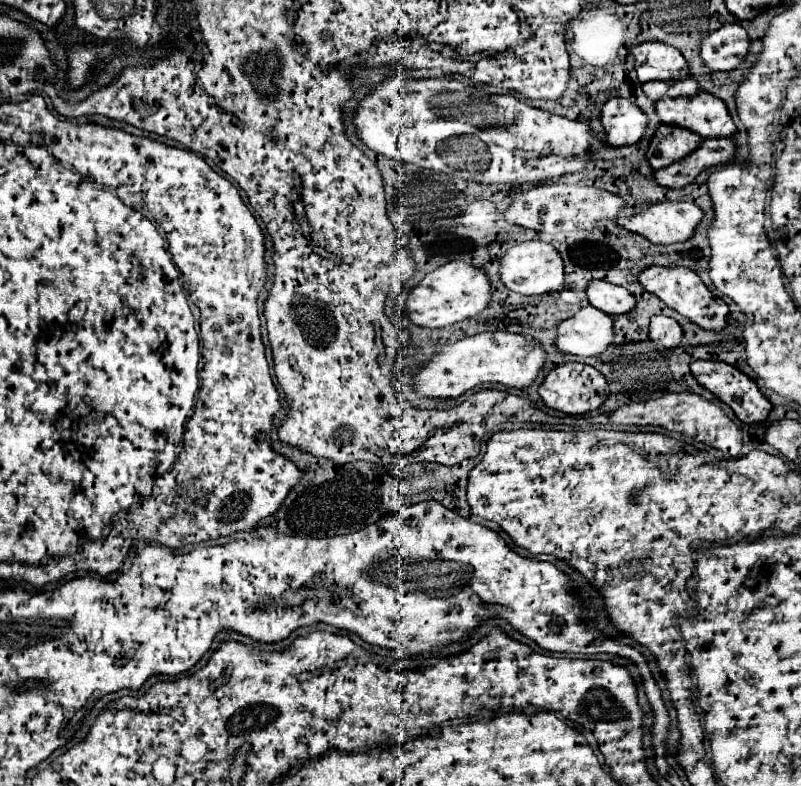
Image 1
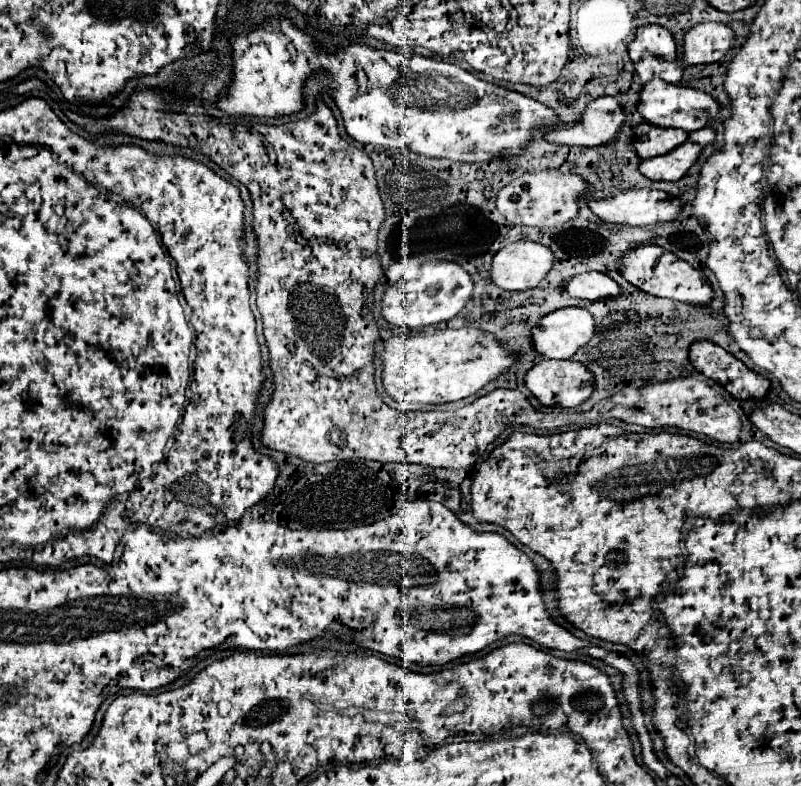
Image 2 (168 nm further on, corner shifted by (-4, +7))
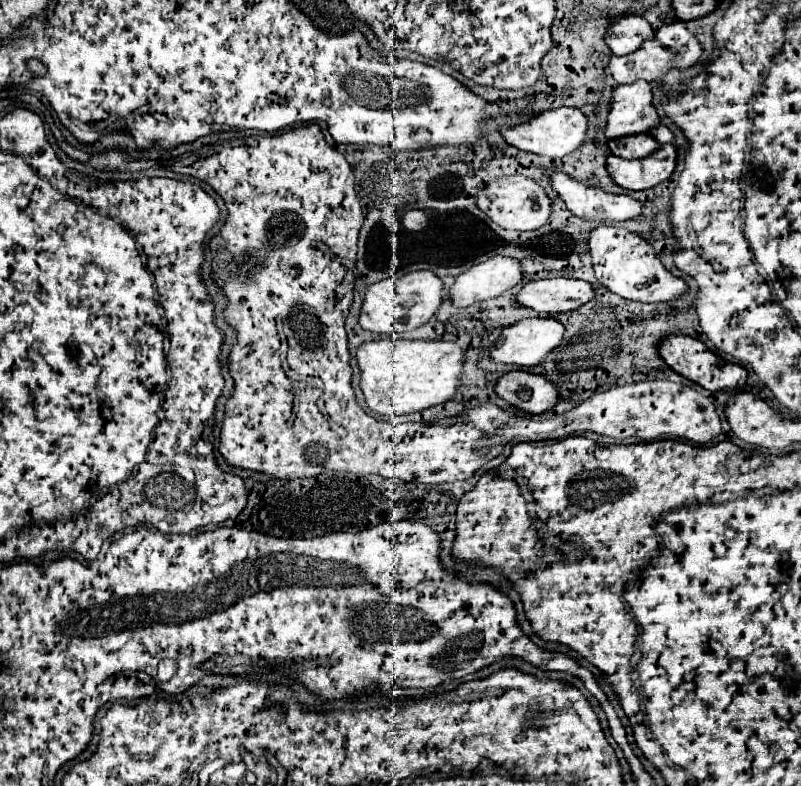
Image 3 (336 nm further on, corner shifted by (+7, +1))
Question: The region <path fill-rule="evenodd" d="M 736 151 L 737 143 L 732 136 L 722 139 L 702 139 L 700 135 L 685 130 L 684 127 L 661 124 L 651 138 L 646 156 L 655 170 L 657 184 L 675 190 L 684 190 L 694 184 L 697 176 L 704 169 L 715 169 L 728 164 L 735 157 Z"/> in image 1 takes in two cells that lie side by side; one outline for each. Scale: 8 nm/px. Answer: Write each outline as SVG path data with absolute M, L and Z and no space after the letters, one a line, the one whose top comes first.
M661 124L651 138L646 156L653 170L660 170L691 155L702 141L700 135L684 127Z
M732 136L703 139L701 146L685 159L655 170L655 179L657 184L663 187L675 190L689 189L701 171L728 164L735 157L736 151L737 143Z

